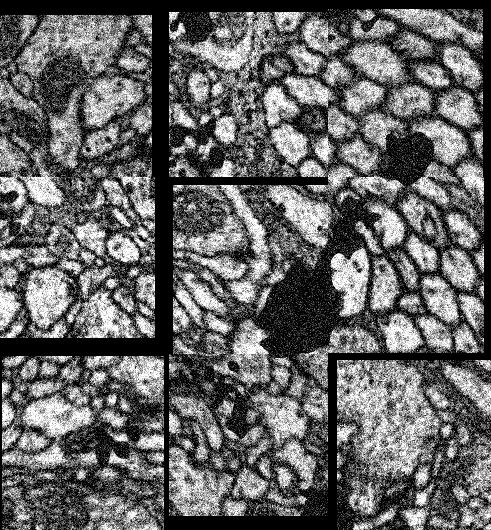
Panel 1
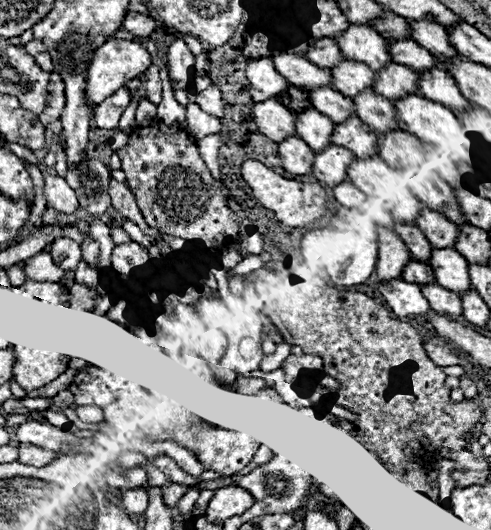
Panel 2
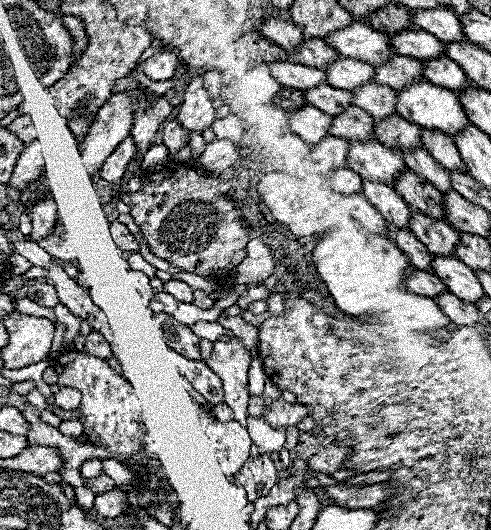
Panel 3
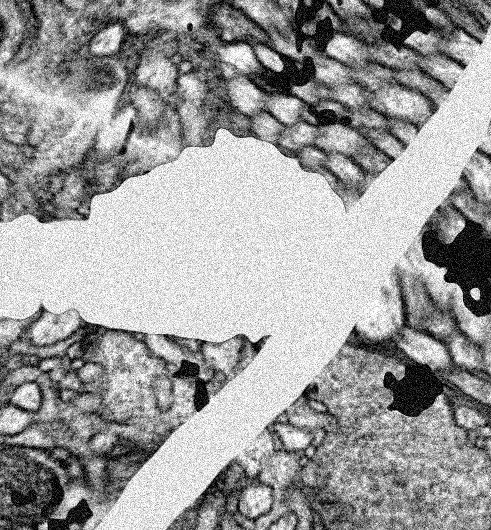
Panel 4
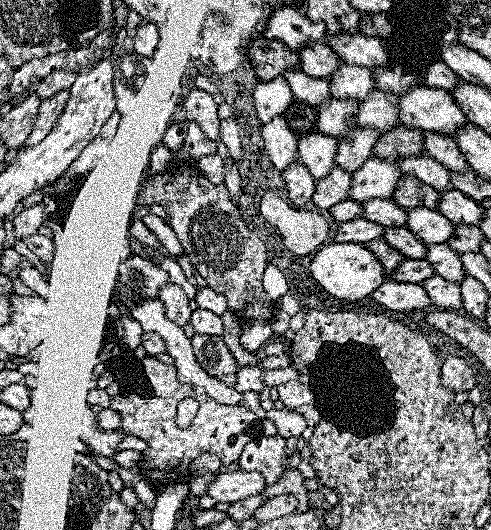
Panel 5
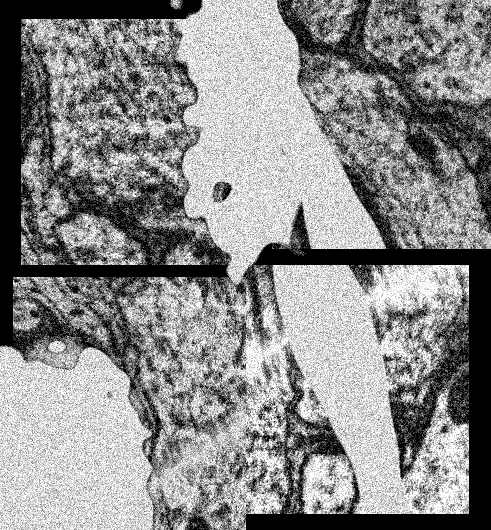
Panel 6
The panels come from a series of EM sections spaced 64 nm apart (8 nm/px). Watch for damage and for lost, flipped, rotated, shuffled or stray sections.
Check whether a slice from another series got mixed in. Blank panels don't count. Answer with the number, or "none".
6

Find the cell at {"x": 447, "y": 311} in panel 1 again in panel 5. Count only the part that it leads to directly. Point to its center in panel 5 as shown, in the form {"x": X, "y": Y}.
{"x": 443, "y": 258}

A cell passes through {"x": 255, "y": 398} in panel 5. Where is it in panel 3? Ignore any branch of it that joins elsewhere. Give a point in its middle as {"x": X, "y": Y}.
{"x": 223, "y": 413}

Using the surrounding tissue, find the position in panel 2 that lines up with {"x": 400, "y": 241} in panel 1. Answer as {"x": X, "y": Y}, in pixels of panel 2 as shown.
{"x": 418, "y": 223}

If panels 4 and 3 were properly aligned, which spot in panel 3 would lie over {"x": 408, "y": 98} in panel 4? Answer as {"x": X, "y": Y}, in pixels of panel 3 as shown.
{"x": 428, "y": 91}

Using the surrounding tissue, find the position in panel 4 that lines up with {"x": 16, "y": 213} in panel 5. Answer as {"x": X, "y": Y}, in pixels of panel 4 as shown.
{"x": 50, "y": 194}

